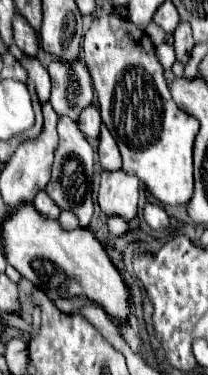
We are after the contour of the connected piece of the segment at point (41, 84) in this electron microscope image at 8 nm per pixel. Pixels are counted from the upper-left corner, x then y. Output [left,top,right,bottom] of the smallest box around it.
[20,55,52,103]

